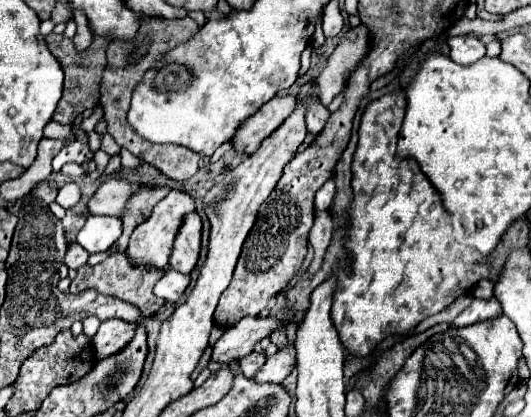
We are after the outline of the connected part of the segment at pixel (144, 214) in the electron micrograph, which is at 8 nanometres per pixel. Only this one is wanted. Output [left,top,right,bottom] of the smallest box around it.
[87,188,169,266]

